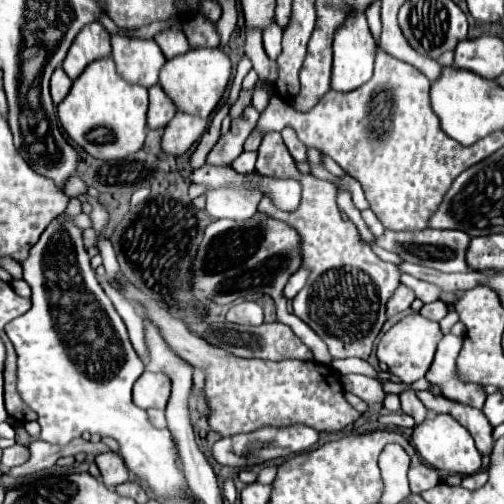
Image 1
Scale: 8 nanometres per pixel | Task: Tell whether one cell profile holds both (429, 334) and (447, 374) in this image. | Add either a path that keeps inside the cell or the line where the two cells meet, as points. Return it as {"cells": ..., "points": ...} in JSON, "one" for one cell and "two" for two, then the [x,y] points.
{"cells":"two","points":[[425,377],[426,373],[429,371],[429,368],[431,367],[431,364],[433,363],[437,351],[437,346],[441,339],[443,338],[444,334]]}

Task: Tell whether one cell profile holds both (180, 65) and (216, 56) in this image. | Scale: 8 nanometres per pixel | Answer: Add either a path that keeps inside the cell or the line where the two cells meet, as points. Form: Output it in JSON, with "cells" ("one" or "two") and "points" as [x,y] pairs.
{"cells":"one","points":[[197,58]]}

